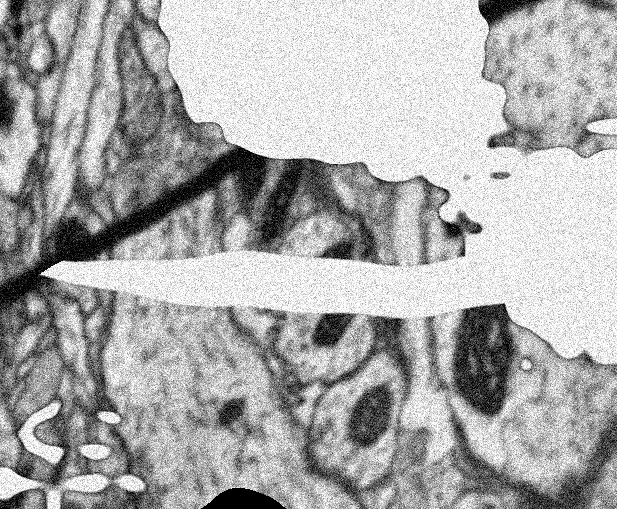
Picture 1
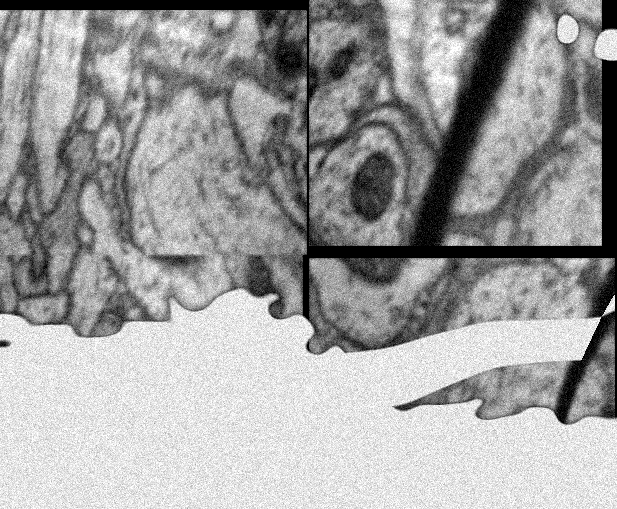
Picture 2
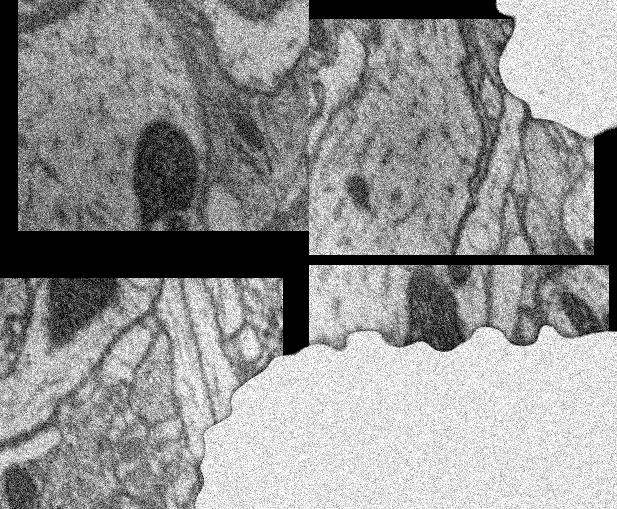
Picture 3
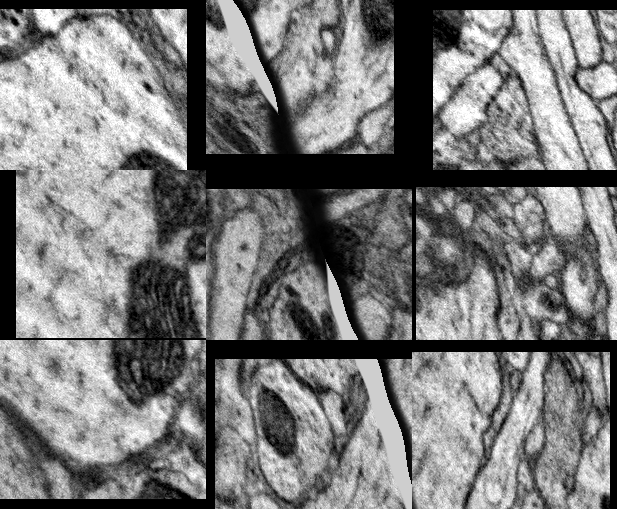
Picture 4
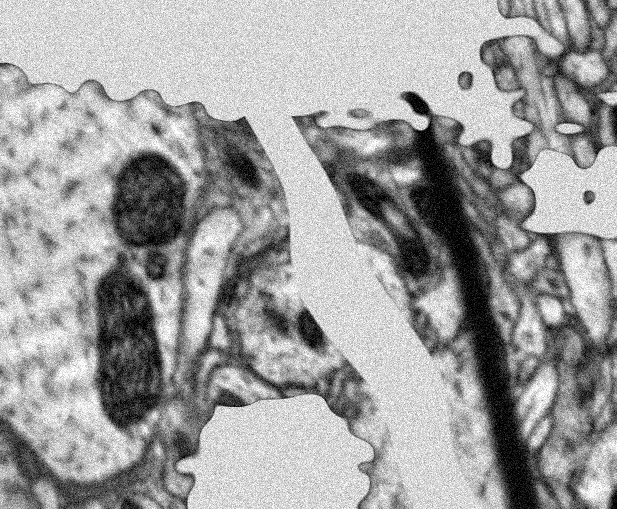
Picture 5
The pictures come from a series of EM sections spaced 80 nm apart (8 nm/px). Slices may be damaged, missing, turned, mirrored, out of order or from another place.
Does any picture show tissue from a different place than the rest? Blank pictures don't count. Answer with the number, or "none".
none

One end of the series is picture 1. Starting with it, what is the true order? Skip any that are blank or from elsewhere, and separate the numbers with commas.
1, 3, 4, 5, 2

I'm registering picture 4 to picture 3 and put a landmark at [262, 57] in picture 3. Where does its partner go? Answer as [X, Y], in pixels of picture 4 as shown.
[226, 65]

